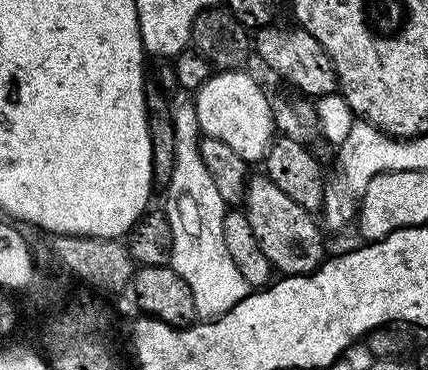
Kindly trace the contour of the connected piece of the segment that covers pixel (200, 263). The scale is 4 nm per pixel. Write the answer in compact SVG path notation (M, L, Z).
M193 105L175 106L173 113L176 165L165 188L164 206L166 220L172 225L172 266L184 281L188 281L199 316L217 317L235 307L248 294L248 288L244 277L240 277L240 269L236 269L236 261L228 254L228 245L224 245L224 217L228 204L220 197L212 177L208 177L208 169L204 169L198 148L200 132L196 109Z

